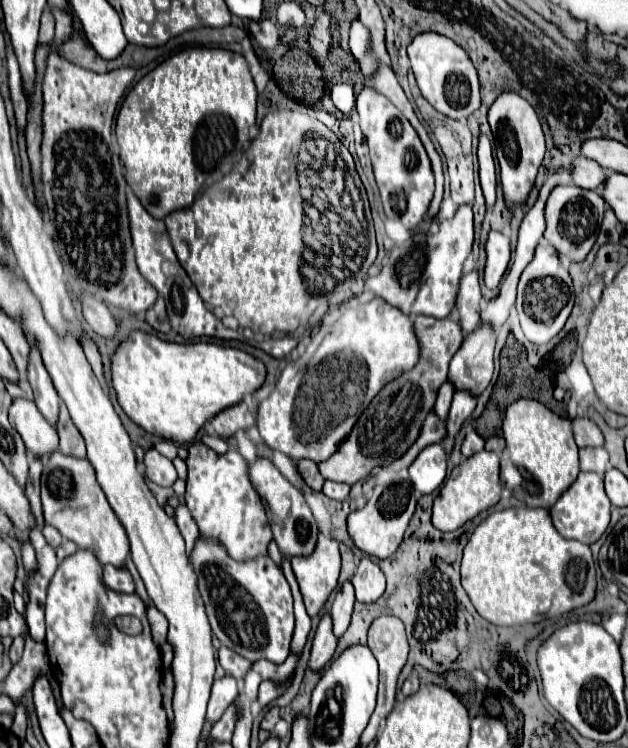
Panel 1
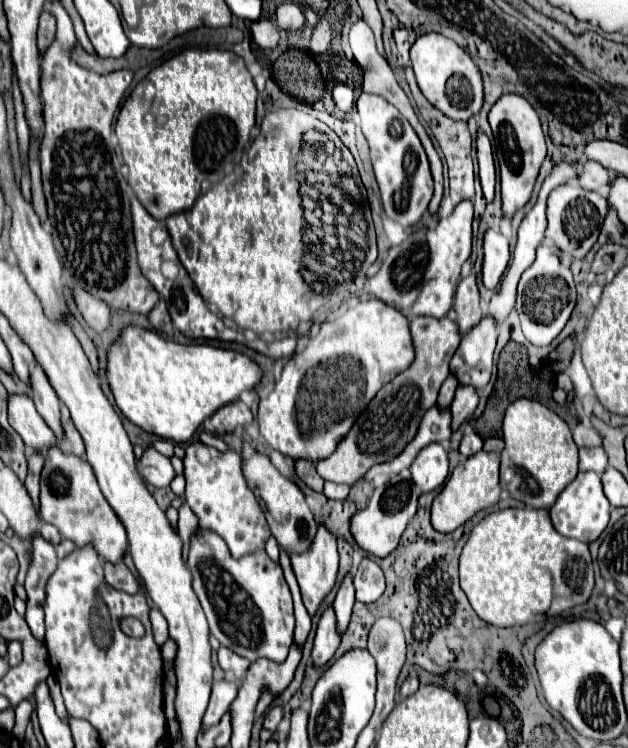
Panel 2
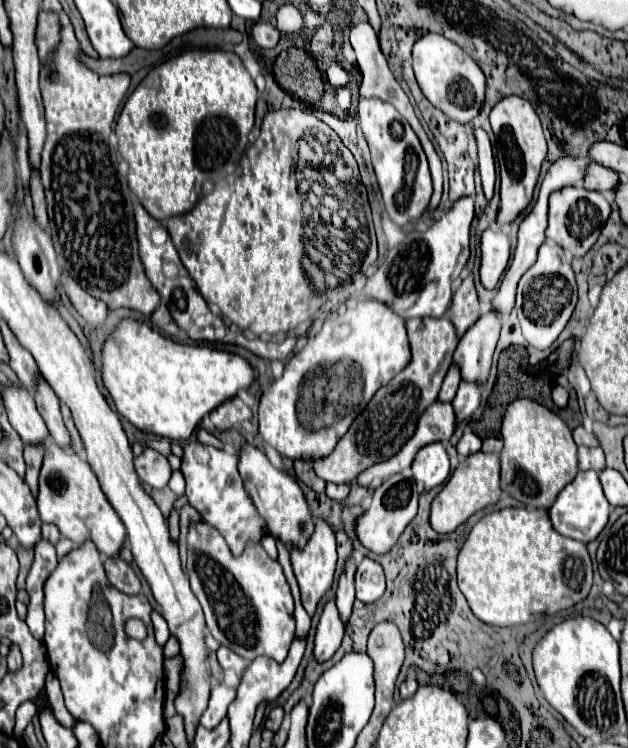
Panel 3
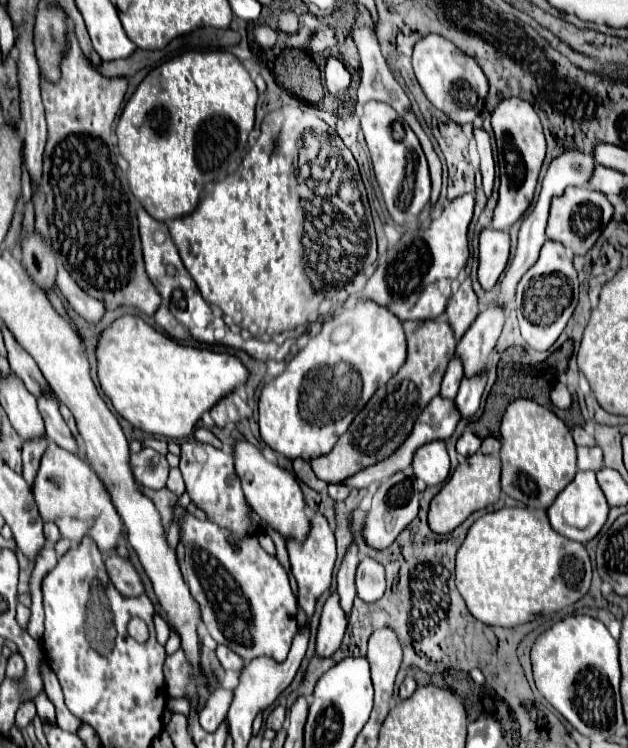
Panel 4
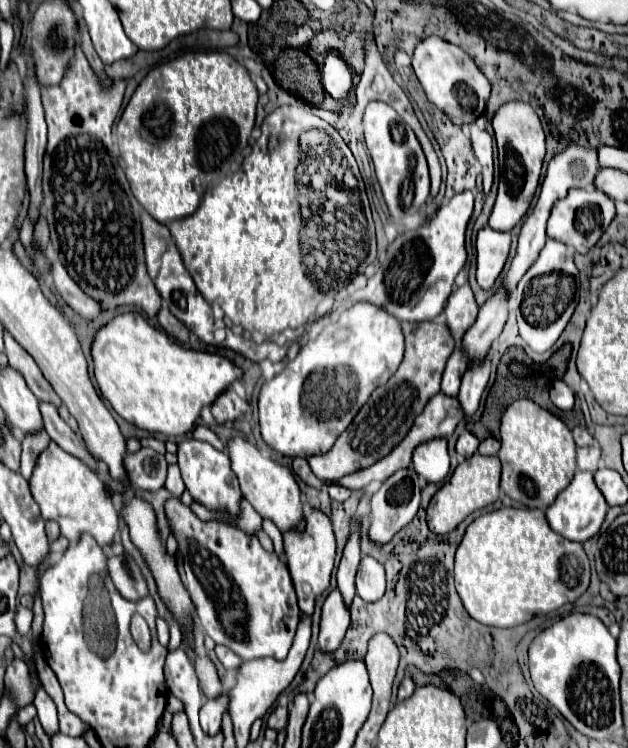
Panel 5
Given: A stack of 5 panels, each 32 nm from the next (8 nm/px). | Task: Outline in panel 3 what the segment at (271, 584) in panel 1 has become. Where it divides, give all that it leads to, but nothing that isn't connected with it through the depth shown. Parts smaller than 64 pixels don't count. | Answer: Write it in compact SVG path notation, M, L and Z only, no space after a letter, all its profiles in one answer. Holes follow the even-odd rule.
M192 524L188 530L188 558L186 570L190 576L192 592L196 594L198 602L202 604L206 624L210 634L226 648L236 652L246 660L256 660L258 656L268 656L276 662L282 662L288 656L288 648L294 640L294 600L290 594L290 586L282 572L282 566L272 560L262 546L248 544L242 556L232 556L228 544L224 542L222 534L208 524Z

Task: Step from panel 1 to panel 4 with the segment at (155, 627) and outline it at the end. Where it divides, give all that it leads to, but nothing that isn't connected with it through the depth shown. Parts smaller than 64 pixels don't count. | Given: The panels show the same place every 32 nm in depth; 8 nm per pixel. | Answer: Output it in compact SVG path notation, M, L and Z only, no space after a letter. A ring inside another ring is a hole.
M154 614L154 626L156 626L156 638L158 638L158 642L160 642L160 644L166 644L166 640L168 640L168 636L170 636L170 626L168 626L168 622L166 622L162 616Z

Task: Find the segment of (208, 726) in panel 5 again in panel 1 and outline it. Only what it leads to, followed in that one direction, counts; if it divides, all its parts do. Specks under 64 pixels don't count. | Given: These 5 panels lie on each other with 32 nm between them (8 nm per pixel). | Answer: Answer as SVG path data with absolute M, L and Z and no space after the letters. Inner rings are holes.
M222 676L222 678L214 680L206 720L216 722L224 714L224 710L236 700L236 696L238 696L238 686L232 676Z

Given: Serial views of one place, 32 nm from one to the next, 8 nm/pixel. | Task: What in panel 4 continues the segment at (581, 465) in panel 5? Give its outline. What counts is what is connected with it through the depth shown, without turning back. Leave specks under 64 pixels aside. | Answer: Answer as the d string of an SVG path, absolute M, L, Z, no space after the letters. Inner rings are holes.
M580 446L578 448L578 470L594 470L602 468L602 448L600 446Z

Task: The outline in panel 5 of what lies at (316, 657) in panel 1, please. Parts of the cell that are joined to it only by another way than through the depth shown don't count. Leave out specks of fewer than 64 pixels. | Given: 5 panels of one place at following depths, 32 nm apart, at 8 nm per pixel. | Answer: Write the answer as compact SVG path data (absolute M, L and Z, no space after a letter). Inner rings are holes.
M338 590L330 592L322 606L322 620L320 620L320 634L318 634L318 646L320 652L334 652L350 626L350 612L342 602L342 596Z

